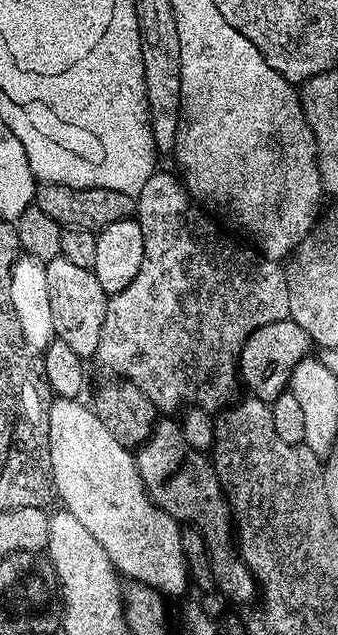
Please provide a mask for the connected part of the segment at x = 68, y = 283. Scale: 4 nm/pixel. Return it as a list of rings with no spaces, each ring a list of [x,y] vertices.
[[[58,254],[53,260],[44,261],[44,265],[54,337],[71,346],[75,354],[83,358],[92,357],[99,346],[106,292],[99,286],[99,280],[95,278],[92,268],[75,266],[75,262],[71,262],[66,256]]]

